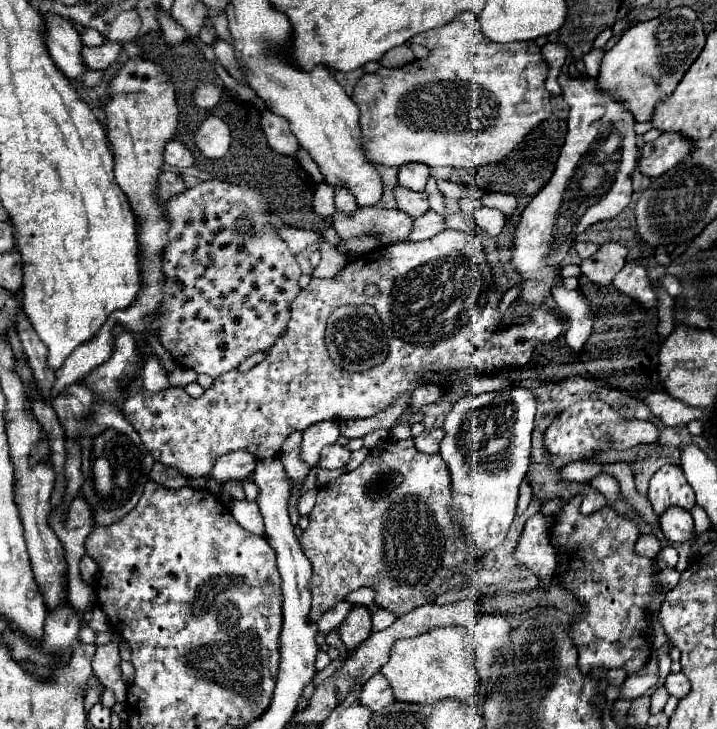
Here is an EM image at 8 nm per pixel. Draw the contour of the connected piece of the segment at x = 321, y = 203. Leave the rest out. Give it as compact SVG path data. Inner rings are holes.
M320 183L314 195L314 209L320 217L328 217L332 219L334 215L334 189L330 185Z

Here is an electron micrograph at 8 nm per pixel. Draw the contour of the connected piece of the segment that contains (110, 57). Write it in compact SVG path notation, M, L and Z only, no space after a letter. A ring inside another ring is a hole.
M106 41L100 47L84 47L84 61L90 69L108 69L122 55L122 45Z

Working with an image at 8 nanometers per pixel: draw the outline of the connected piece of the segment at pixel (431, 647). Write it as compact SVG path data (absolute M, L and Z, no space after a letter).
M458 625L436 627L422 635L396 641L390 649L390 659L380 673L390 681L398 701L434 703L444 697L464 701L478 691L472 637L466 627Z

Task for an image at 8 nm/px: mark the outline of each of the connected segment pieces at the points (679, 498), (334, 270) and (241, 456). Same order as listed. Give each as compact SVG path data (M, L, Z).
M672 463L662 465L654 473L654 477L650 479L648 499L650 499L656 515L660 515L662 511L666 511L672 505L678 505L688 511L696 505L694 491L686 481L684 471L680 469L680 465L672 465Z
M328 243L320 245L320 253L322 253L322 261L318 263L318 267L314 269L314 277L326 277L332 279L336 277L340 271L346 266L345 254L340 253L338 249L330 247Z
M236 451L220 457L206 479L214 481L232 481L232 479L246 479L254 473L256 457L248 451Z

